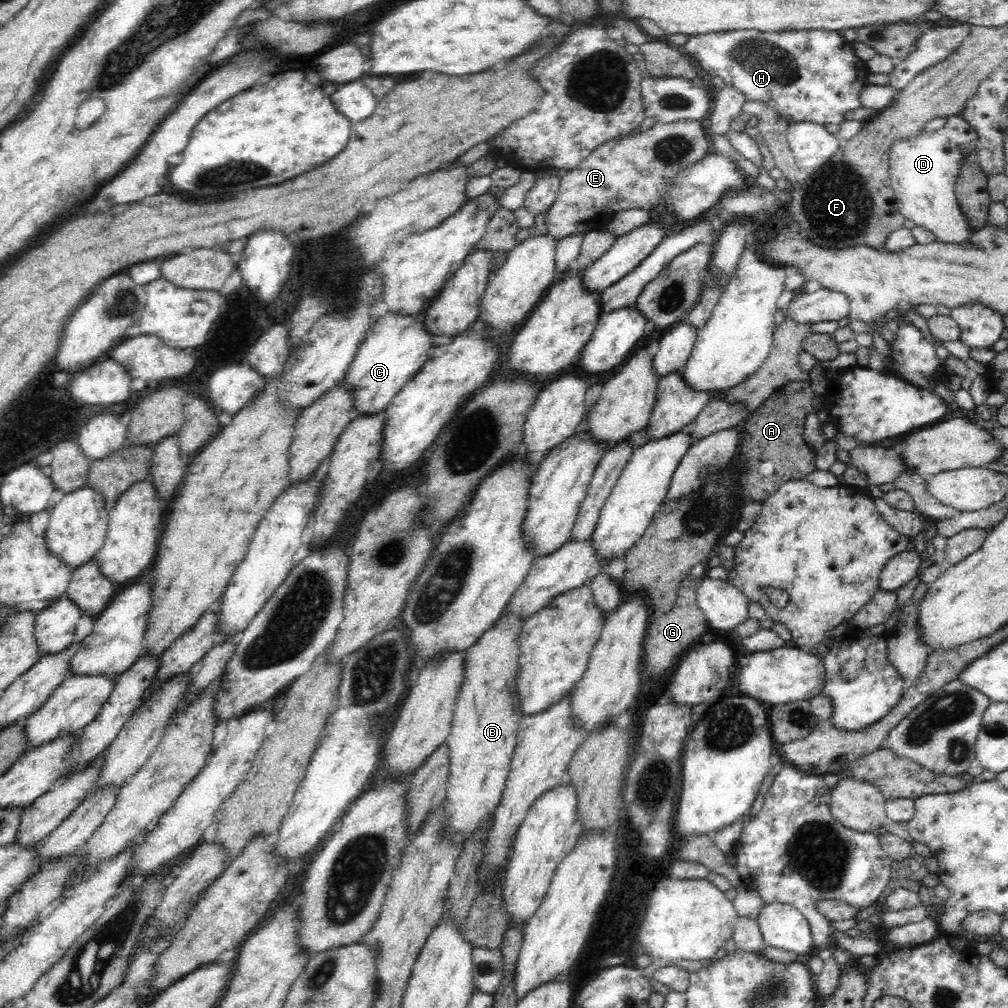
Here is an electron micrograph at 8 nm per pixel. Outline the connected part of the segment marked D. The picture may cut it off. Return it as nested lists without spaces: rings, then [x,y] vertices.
[[[956,114],[947,117],[945,125],[937,131],[923,129],[916,136],[892,142],[889,176],[900,213],[908,225],[913,224],[930,231],[937,242],[961,244],[974,232],[960,209],[955,185],[961,158],[966,153],[974,155],[976,139],[975,130],[961,114]]]

